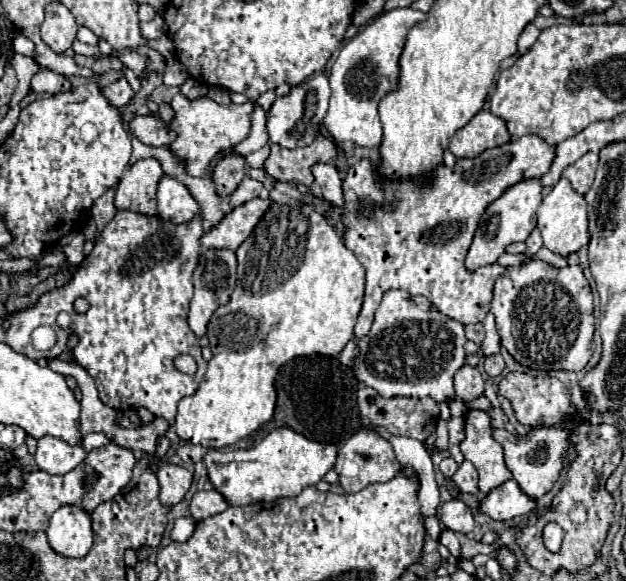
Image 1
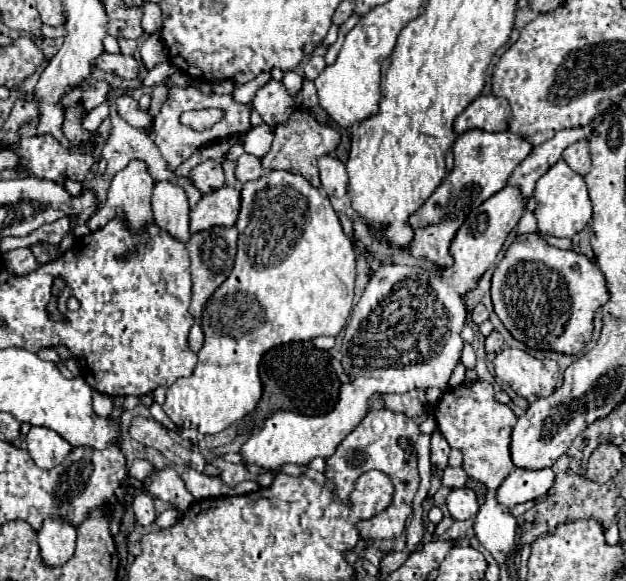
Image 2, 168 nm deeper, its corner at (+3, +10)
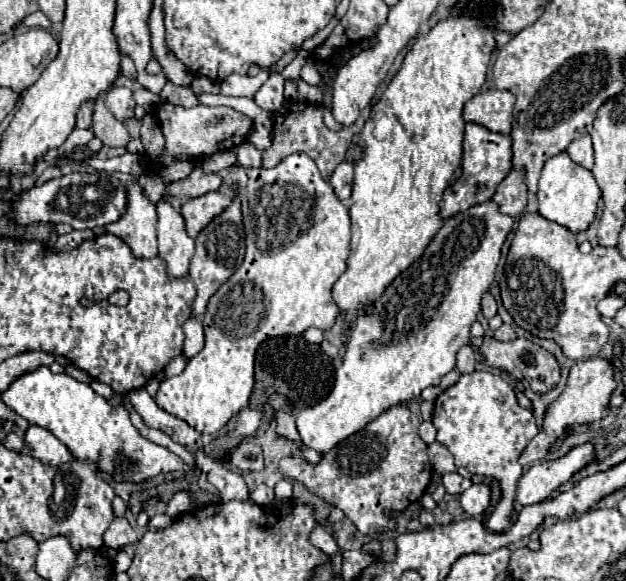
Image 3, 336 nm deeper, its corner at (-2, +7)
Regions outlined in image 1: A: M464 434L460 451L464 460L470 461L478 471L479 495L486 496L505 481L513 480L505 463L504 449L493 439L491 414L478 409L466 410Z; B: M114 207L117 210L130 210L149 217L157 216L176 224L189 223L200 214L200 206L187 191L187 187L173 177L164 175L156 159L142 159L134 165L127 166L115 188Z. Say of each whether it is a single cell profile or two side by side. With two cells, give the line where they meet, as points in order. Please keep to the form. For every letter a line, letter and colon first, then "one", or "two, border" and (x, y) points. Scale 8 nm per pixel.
A: one
B: two, border (164, 175), (158, 181), (156, 188), (157, 215)

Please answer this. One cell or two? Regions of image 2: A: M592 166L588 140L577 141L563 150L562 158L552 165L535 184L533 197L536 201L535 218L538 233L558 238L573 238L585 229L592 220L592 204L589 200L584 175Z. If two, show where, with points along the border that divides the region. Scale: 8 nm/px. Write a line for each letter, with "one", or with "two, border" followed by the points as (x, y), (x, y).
A: two, border (562, 157), (573, 170), (583, 176)

